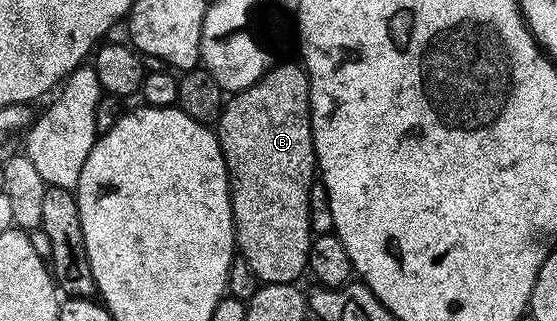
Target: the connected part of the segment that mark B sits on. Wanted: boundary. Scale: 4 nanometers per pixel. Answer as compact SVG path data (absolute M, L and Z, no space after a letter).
M297 60L276 63L256 83L249 85L247 89L237 90L234 97L222 106L222 114L216 123L216 136L226 164L226 174L230 177L230 206L234 216L234 243L237 252L252 267L252 271L258 276L259 282L268 285L293 285L299 279L301 273L307 272L306 260L310 254L310 242L312 234L310 231L310 216L308 215L308 199L310 189L316 183L316 162L314 159L314 136L312 135L312 123L310 122L310 80L305 68Z

